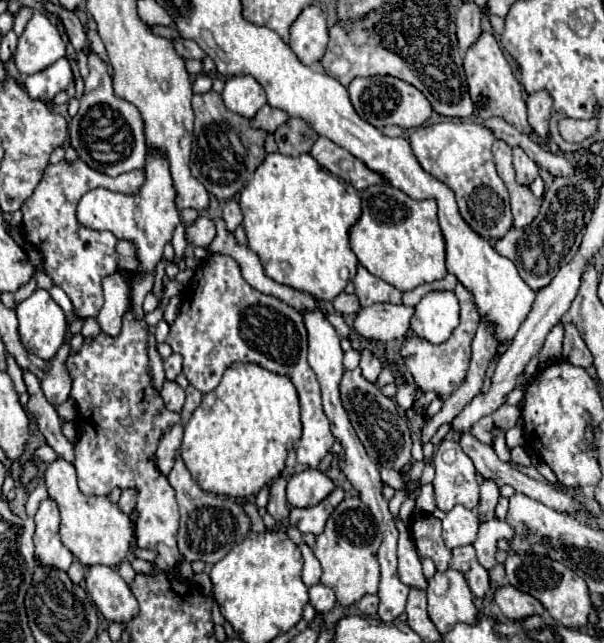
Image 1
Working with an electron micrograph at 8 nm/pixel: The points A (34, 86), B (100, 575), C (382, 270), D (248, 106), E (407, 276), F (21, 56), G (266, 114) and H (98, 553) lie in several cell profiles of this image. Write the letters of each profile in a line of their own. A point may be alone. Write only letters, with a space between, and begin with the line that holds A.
A
B
C E
D
F
G
H

